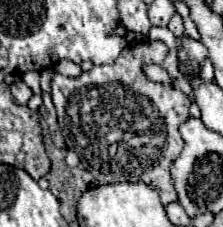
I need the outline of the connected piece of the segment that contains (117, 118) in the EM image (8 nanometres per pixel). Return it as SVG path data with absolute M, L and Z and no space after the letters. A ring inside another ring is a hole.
M162 42L128 46L112 64L94 66L90 72L82 72L78 78L68 78L54 70L50 90L58 112L58 124L68 126L70 134L74 136L76 152L80 148L80 154L90 164L90 172L96 182L144 182L160 194L164 206L178 200L170 166L184 148L178 128L190 118L188 108L192 103L184 92L148 82L144 74L140 74L140 66L144 66L144 62L162 62L166 54L168 48ZM72 98L78 102L76 108L70 108Z

